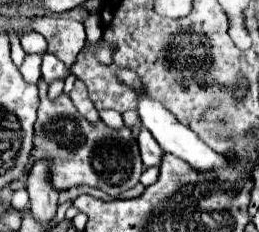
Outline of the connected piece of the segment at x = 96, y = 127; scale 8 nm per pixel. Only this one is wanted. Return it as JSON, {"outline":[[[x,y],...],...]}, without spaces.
{"outline":[[[41,78],[37,86],[41,104],[37,110],[33,150],[27,172],[35,160],[47,160],[51,164],[51,184],[55,184],[57,192],[85,184],[117,198],[121,192],[133,188],[143,172],[143,162],[139,156],[137,138],[133,136],[131,128],[123,126],[121,130],[113,130],[103,120],[91,124],[79,116],[77,108],[65,92],[61,92],[55,100],[49,100],[47,82]]]}

